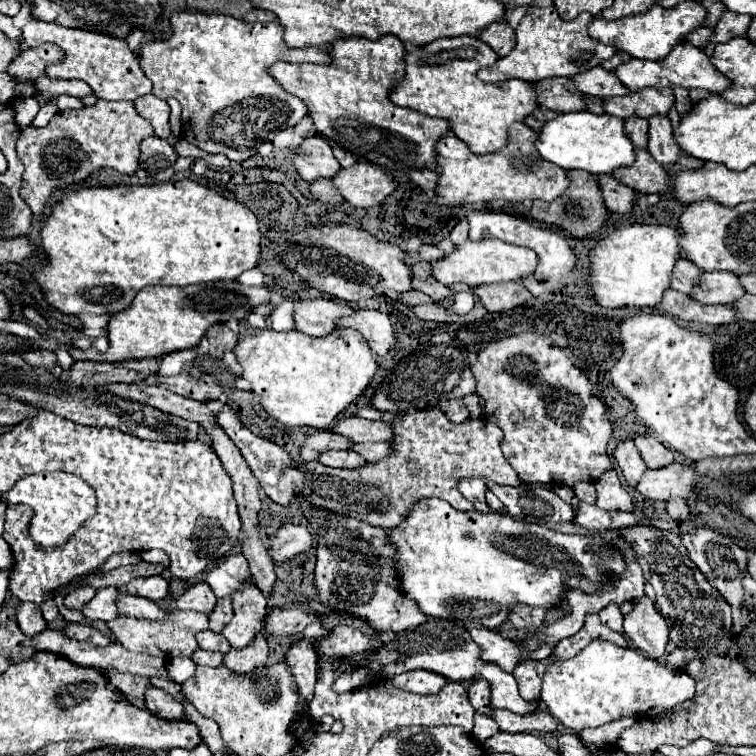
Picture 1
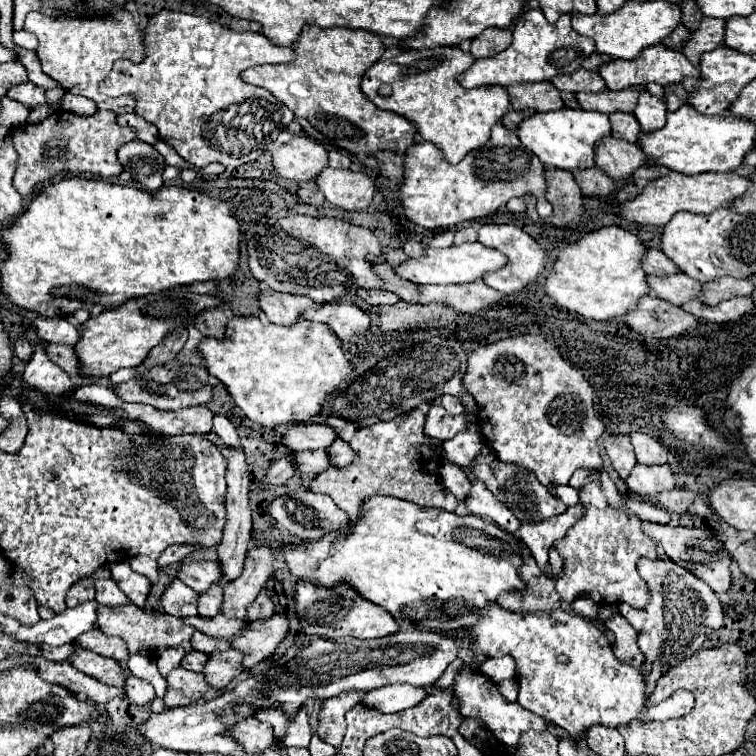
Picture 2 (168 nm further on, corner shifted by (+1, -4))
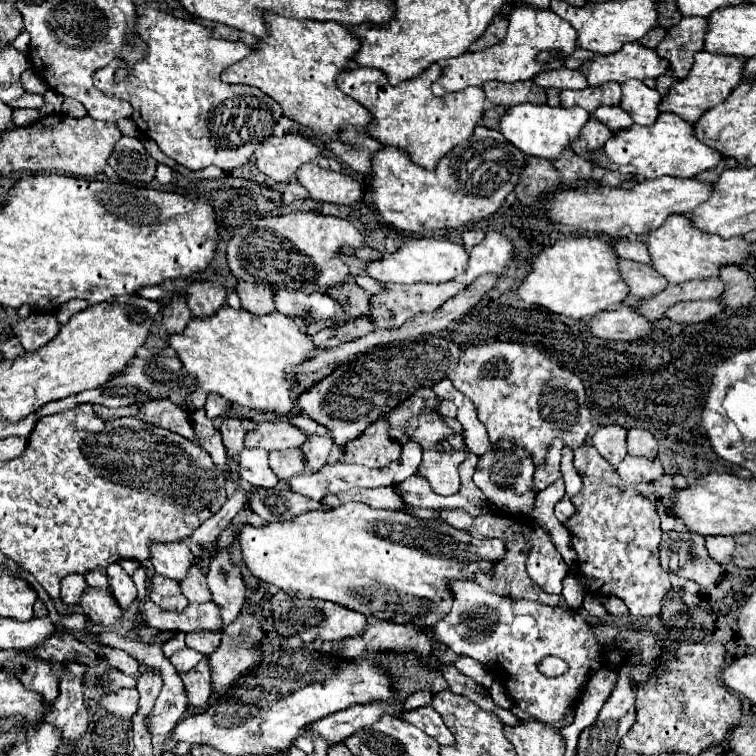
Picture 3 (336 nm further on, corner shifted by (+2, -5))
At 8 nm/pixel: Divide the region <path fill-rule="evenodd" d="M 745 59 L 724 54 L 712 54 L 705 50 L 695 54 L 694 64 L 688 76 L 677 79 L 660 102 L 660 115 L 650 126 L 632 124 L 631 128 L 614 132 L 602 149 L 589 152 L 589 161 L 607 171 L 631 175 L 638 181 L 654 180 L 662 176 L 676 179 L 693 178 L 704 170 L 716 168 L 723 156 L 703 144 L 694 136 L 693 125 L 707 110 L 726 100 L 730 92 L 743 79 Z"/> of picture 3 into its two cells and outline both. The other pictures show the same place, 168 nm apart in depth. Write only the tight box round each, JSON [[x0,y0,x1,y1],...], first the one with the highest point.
[[659,50,745,125],[588,112,723,181]]

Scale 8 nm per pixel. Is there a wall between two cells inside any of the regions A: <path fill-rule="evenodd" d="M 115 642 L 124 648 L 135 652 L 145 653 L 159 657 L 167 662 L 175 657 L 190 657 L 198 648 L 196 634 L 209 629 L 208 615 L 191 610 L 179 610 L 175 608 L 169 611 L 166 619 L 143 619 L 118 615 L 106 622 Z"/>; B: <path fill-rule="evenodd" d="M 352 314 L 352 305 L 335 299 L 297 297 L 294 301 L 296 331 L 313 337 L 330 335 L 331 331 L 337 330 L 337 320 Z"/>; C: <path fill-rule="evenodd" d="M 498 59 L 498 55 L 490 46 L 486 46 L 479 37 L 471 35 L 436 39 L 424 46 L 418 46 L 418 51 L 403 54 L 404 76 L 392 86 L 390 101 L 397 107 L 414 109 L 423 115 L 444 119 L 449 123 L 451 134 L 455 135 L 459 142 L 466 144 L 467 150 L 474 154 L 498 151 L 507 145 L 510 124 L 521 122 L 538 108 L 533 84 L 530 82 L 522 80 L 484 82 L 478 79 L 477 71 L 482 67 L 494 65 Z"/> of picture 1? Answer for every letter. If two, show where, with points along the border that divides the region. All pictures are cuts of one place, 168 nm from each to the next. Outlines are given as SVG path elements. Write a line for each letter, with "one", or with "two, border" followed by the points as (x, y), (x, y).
A: one
B: one
C: one

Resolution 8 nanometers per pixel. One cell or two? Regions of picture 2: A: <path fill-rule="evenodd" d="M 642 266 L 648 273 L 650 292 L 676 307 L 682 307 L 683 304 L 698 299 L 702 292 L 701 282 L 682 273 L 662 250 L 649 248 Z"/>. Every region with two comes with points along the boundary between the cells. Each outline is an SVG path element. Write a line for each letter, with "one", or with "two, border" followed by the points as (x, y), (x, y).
A: two, border (681, 273), (664, 276), (648, 275)

